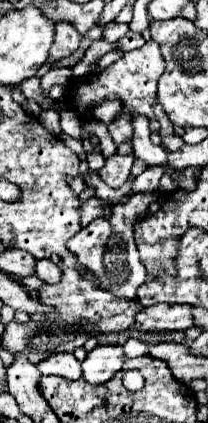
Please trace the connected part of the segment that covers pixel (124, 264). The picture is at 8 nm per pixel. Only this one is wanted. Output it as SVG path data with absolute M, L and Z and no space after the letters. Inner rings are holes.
M139 192L133 194L131 202L133 202L133 220L95 218L87 228L81 228L79 234L75 234L75 238L67 242L67 250L77 256L77 264L99 278L99 288L123 300L137 300L137 288L147 280L145 266L139 260L139 252L133 240L133 222L137 220L137 216L141 218L141 214L147 212L149 204L145 204L145 198L139 198Z

